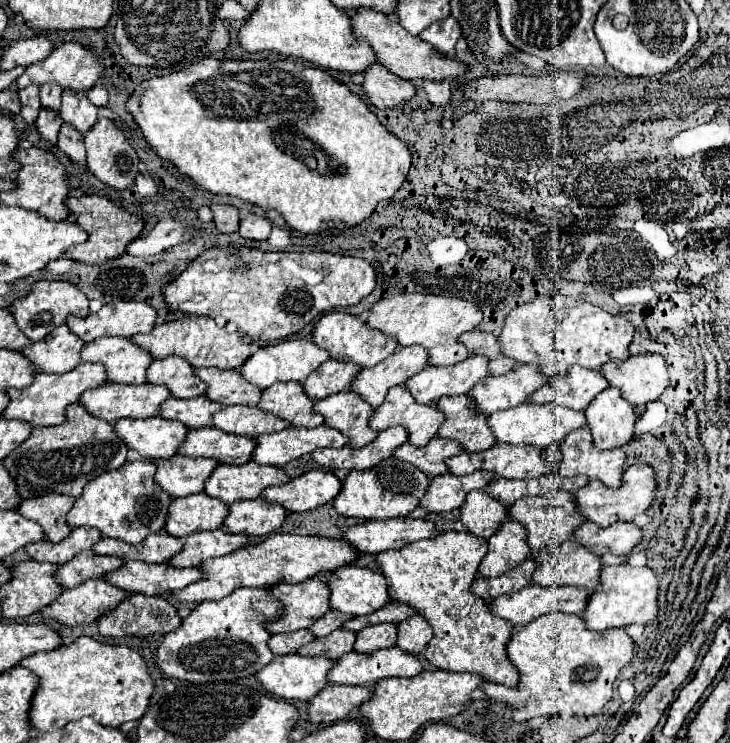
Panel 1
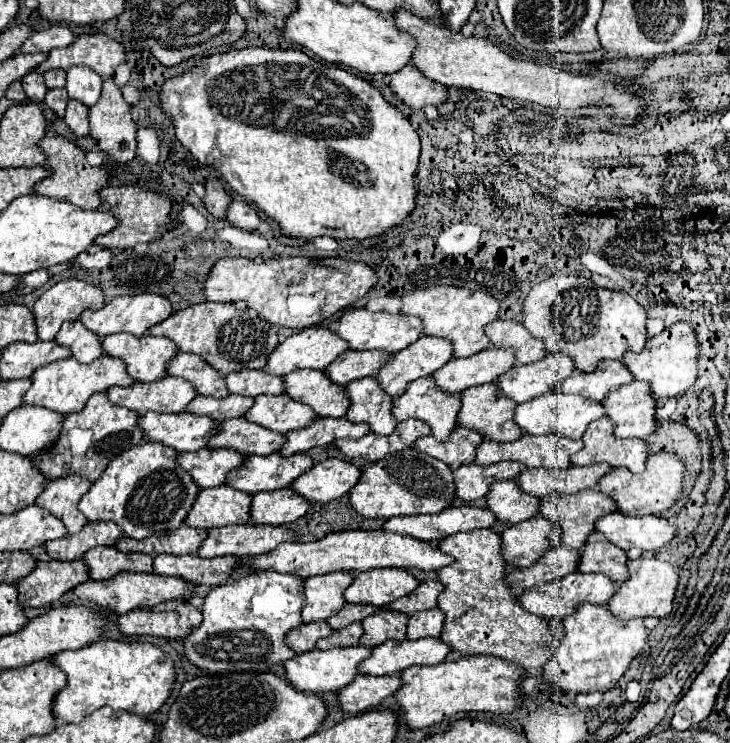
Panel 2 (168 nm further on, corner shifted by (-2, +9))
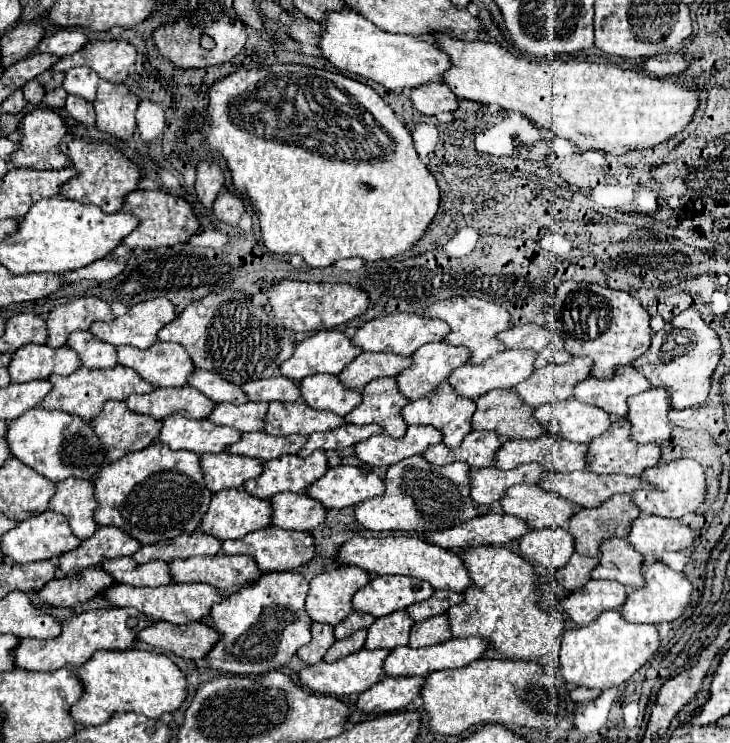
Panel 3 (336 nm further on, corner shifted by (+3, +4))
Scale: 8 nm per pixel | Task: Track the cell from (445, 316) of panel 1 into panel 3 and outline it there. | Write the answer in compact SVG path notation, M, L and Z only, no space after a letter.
M457 296L455 300L447 298L447 300L439 300L439 302L431 304L429 308L425 308L423 316L445 320L451 328L451 332L445 336L445 342L449 342L453 346L465 346L471 352L469 360L473 364L481 364L487 358L491 358L493 354L505 350L505 346L501 342L497 342L495 336L497 336L497 332L509 328L509 312L495 302L479 300L475 296Z

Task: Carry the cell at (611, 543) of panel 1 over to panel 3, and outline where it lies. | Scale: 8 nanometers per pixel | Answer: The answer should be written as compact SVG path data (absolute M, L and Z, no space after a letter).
M639 516L631 522L627 542L647 560L659 558L661 552L685 550L693 544L695 534L679 520L661 516Z

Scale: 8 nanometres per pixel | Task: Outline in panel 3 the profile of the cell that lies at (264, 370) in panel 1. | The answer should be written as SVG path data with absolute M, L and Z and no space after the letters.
M321 330L321 332L311 334L305 340L297 342L293 356L279 366L279 374L287 376L295 382L305 376L311 376L311 374L335 374L337 376L359 352L361 350L351 346L351 340L341 330Z

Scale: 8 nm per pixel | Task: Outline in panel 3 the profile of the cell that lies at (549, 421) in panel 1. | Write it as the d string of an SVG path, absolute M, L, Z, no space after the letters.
M573 398L557 404L545 404L533 410L533 418L549 432L571 442L591 442L611 426L609 414L597 406Z

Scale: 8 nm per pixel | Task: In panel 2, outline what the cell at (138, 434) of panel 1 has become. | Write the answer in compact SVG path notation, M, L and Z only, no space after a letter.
M148 411L140 417L146 441L160 441L176 451L198 451L206 447L208 437L218 431L220 423L210 417L192 413L156 413Z

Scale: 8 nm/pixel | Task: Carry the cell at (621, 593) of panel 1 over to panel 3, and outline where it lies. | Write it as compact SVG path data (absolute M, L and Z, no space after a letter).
M655 562L655 564L643 564L641 566L643 572L643 580L645 586L639 590L633 590L627 600L621 604L621 616L627 622L649 622L649 624L659 624L659 622L673 622L677 620L685 606L689 604L693 586L691 582L685 578L683 572L675 572L671 568L667 568L663 562Z

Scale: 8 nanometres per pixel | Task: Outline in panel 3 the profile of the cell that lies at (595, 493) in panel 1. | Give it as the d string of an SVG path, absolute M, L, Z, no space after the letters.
M671 460L667 466L653 466L641 474L641 480L649 484L649 488L631 492L635 506L641 514L655 514L663 518L681 518L689 512L695 512L703 502L705 494L705 472L695 460Z

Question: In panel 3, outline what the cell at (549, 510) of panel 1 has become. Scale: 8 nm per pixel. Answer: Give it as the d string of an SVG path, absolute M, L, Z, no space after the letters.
M615 494L597 508L577 508L569 520L569 534L575 540L575 552L597 556L601 538L625 538L629 522L639 516L629 494Z

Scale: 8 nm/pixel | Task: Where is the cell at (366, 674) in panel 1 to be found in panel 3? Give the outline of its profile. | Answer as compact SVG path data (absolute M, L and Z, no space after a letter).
M451 638L443 644L435 644L435 646L423 646L423 648L411 648L411 646L401 646L391 650L391 654L385 658L383 662L383 672L385 676L425 676L429 672L435 670L443 670L443 668L461 668L467 666L469 662L477 660L483 656L483 652L487 650L487 640L483 638Z

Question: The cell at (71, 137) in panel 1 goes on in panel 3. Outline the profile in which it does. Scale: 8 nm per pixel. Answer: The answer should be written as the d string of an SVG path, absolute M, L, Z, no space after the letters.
M67 96L67 104L65 104L65 112L79 124L93 128L95 126L95 110L91 102L85 102L83 98L77 96Z

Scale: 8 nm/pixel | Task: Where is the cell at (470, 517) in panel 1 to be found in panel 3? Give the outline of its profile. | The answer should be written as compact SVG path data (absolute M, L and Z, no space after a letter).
M517 484L507 488L505 496L501 498L501 508L505 514L517 516L531 528L547 528L559 526L567 528L569 518L575 514L575 506L553 494L549 490L541 490L541 486L533 484Z

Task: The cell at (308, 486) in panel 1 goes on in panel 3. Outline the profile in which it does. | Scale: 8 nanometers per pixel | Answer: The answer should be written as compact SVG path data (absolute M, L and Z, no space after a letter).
M341 464L331 466L319 480L315 480L307 488L307 494L325 508L345 508L383 494L383 490L383 480L371 470Z

